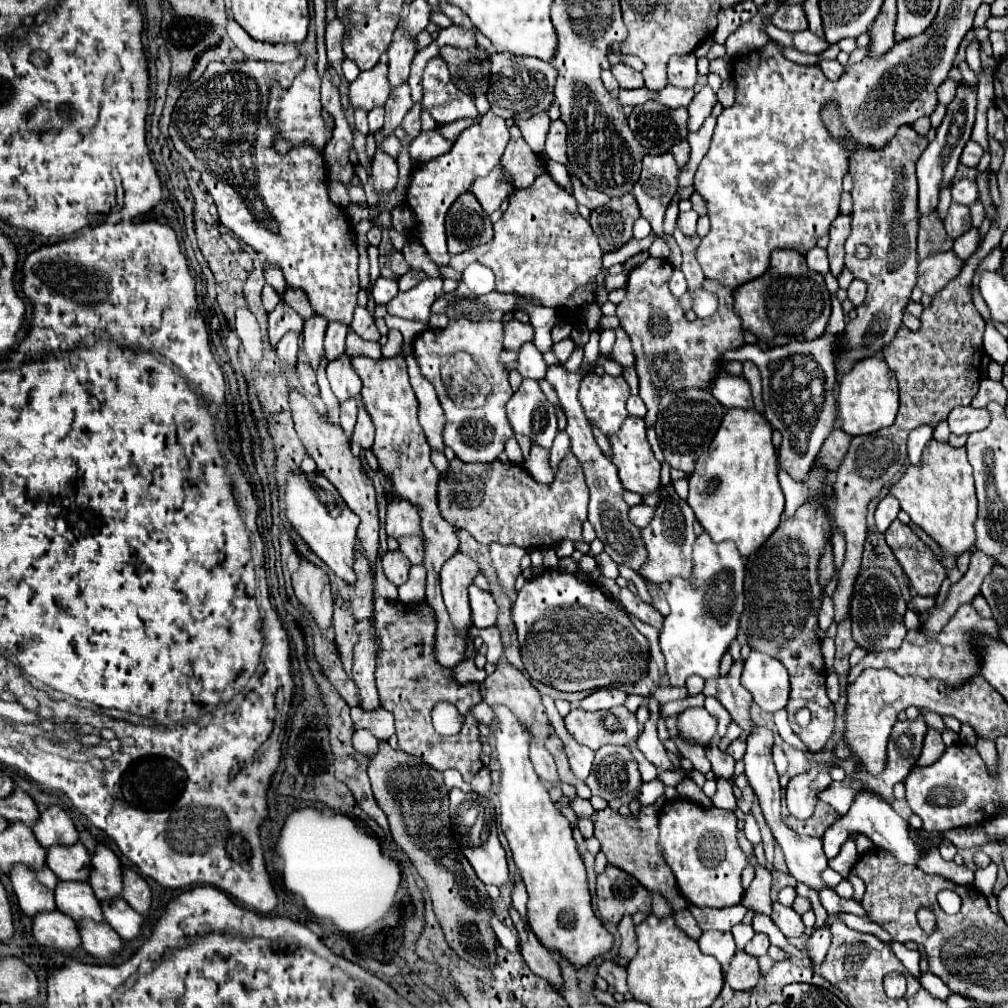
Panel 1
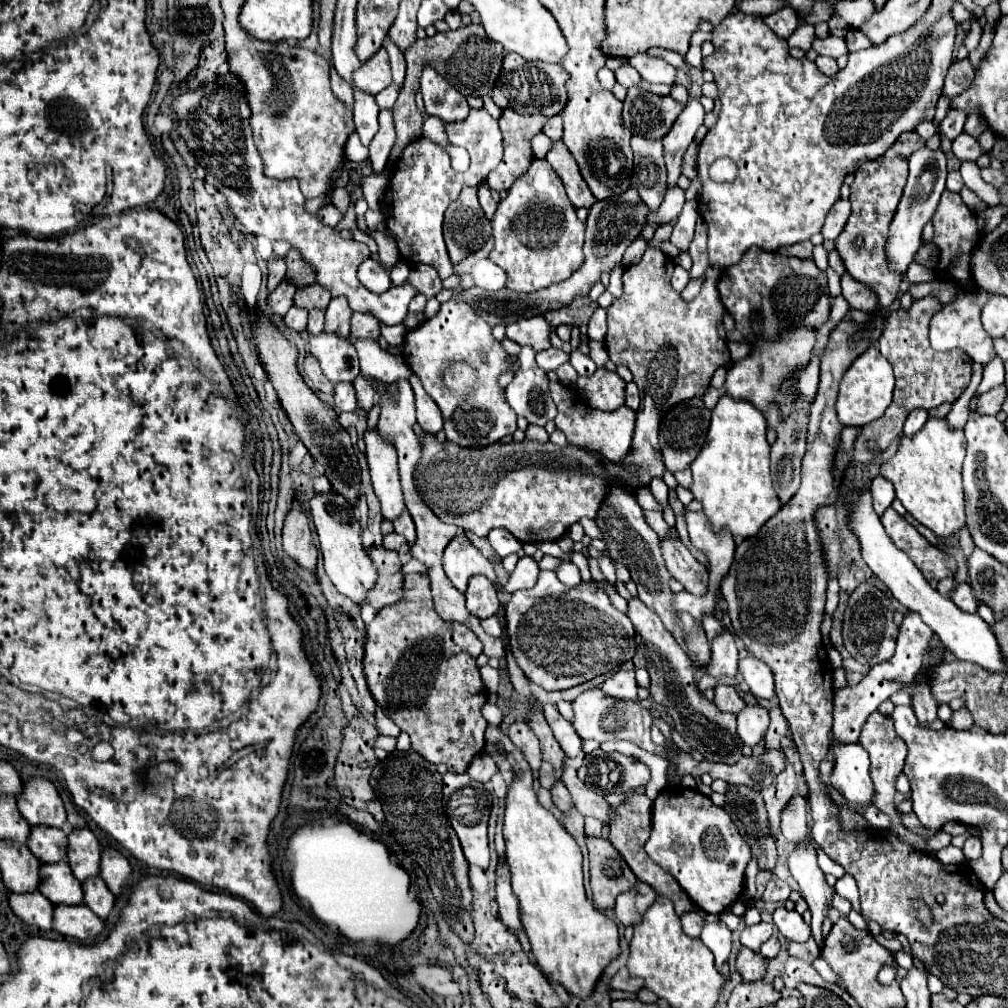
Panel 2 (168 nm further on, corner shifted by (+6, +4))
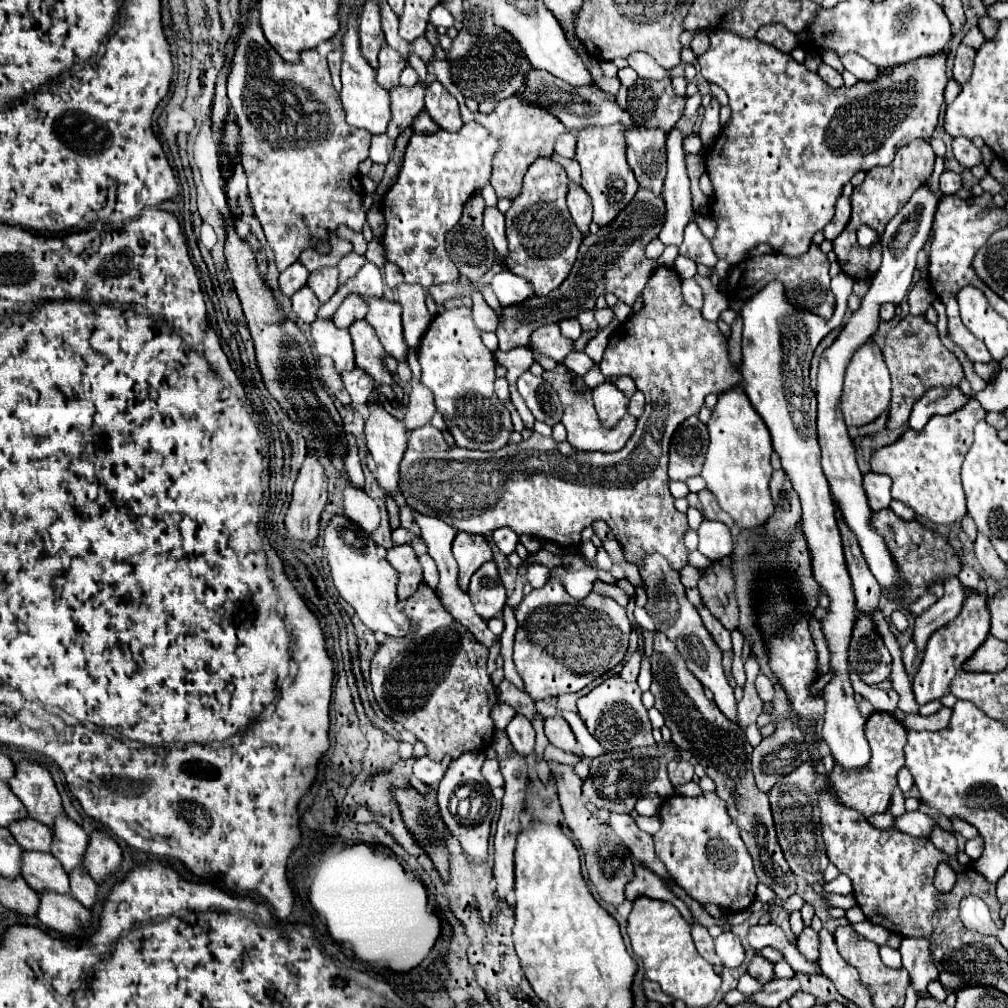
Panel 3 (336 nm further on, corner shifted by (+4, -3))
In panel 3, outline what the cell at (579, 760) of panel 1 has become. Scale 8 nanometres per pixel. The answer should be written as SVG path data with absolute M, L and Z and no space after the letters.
M561 716L547 718L547 720L545 720L545 734L547 734L549 742L551 742L553 746L561 748L563 752L569 752L569 754L575 752L575 746L577 746L575 734L571 732L569 724L567 724Z

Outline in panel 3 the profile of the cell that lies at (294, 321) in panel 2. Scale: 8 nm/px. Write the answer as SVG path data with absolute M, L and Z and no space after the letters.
M307 286L301 288L291 298L291 302L293 302L293 314L297 316L299 322L307 322L309 324L309 322L315 320L315 312L319 308L319 300L317 300L317 296Z

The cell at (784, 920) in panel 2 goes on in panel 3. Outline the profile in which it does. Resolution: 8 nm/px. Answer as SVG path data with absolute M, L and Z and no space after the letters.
M805 926L803 932L799 934L795 946L807 960L811 960L811 962L817 960L817 956L819 956L819 936L817 936L817 932L813 928Z

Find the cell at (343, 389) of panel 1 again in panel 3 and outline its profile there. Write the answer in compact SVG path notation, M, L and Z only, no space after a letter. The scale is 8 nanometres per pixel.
M315 320L311 324L311 340L319 356L329 356L335 362L335 370L349 372L355 368L351 336L347 330L335 328L333 320Z

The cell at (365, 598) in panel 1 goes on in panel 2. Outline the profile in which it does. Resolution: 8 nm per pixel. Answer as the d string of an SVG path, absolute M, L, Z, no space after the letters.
M371 547L367 549L369 557L373 557L373 563L379 571L379 581L369 593L369 605L375 609L381 609L385 605L395 603L397 599L403 597L403 571L401 571L401 561L397 553L385 547Z

